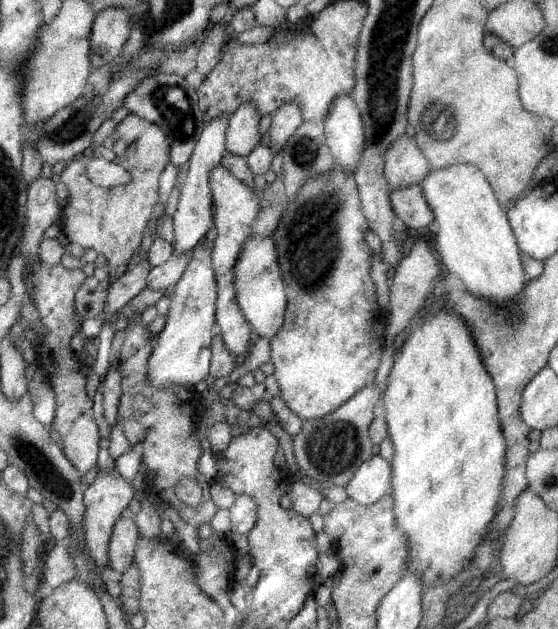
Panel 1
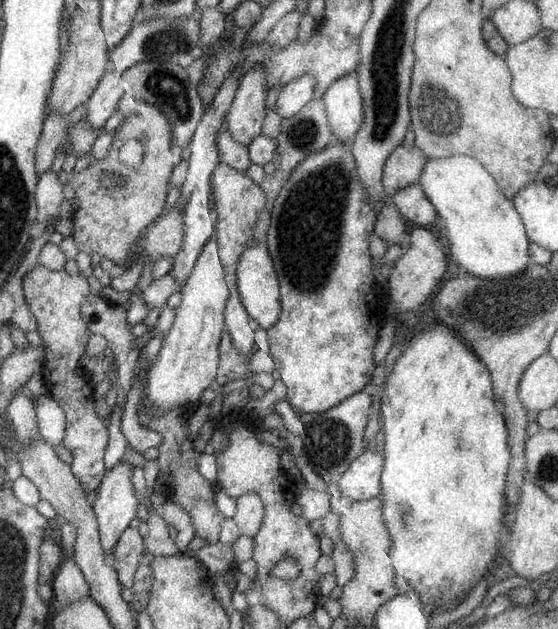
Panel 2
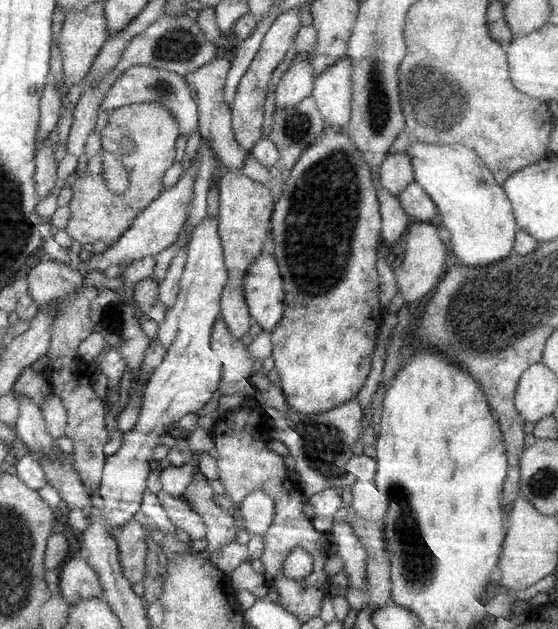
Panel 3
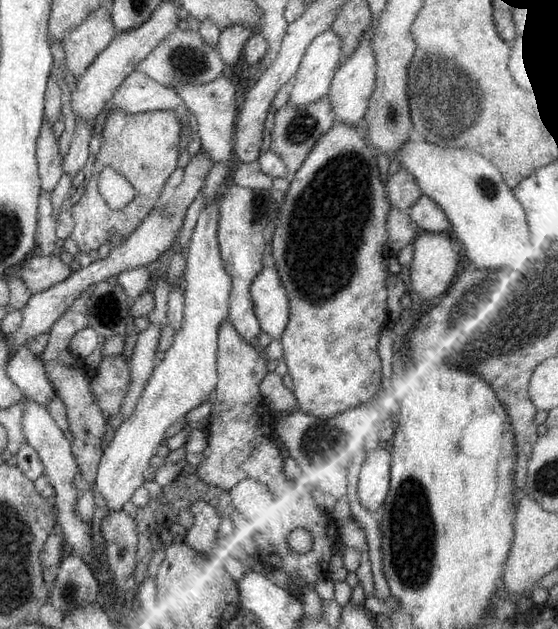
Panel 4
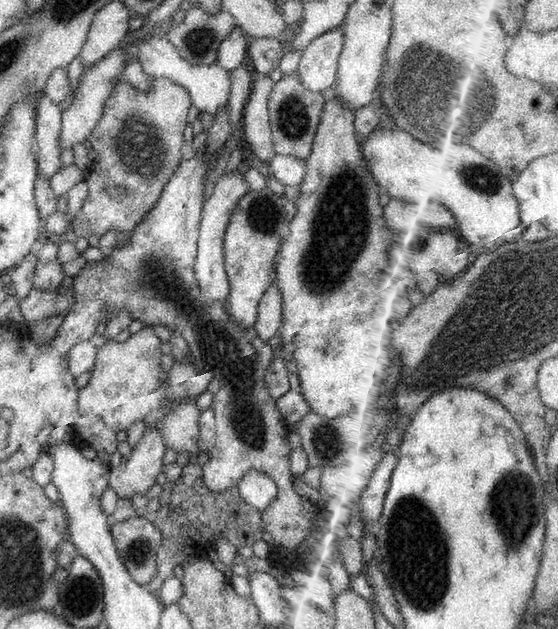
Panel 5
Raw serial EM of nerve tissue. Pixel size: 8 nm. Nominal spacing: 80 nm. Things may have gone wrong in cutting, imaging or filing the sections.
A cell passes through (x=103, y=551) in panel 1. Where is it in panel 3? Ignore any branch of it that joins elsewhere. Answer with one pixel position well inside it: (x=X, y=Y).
(x=184, y=382)

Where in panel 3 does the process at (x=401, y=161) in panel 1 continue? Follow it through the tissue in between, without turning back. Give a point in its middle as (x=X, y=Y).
(x=395, y=172)

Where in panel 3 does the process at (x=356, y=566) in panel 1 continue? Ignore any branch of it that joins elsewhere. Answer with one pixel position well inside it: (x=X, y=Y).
(x=377, y=593)

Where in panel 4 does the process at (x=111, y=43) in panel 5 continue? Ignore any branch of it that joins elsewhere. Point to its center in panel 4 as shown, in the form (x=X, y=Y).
(x=80, y=48)

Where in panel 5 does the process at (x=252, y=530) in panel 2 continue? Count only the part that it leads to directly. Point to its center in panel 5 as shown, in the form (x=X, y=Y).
(x=258, y=489)

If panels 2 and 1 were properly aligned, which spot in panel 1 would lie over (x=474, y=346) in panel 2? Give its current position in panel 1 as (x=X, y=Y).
(x=476, y=357)

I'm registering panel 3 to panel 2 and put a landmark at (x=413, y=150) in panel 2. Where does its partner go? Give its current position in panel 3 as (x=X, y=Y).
(x=406, y=145)

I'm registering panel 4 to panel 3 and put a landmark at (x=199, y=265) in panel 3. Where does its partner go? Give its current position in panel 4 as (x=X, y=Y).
(x=197, y=272)

